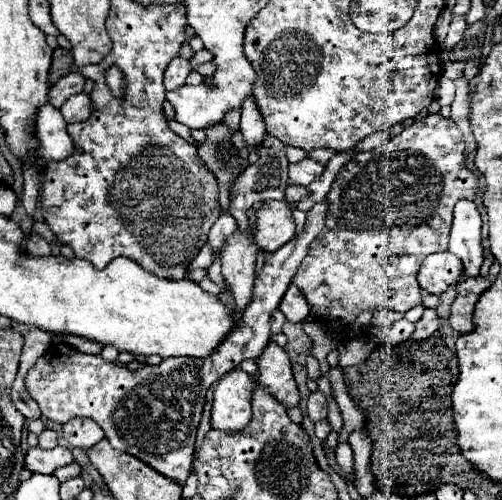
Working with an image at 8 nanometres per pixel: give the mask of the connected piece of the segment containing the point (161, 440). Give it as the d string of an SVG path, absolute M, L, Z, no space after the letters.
M326 202L314 204L306 212L304 230L274 254L268 254L262 270L256 274L254 298L246 306L242 320L206 358L166 358L158 366L144 364L136 372L130 372L114 362L104 362L100 356L82 354L74 346L52 344L26 376L26 388L40 404L42 416L62 424L78 416L92 418L102 426L106 438L116 450L132 454L158 472L184 484L192 470L196 428L202 416L206 390L242 360L256 360L262 354L270 340L270 316L278 308L302 258L308 254L310 244L320 234L326 208Z

